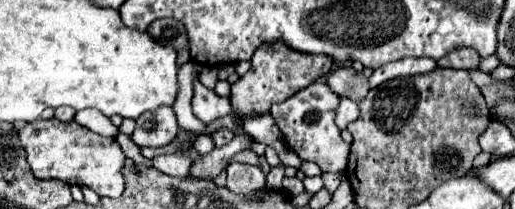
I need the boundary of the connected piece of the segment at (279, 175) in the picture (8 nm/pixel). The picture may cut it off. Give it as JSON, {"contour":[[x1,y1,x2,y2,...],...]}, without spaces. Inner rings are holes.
{"contour":[[283,164,277,168,271,168,269,176,267,176,267,190,281,190,281,180,283,180]]}

